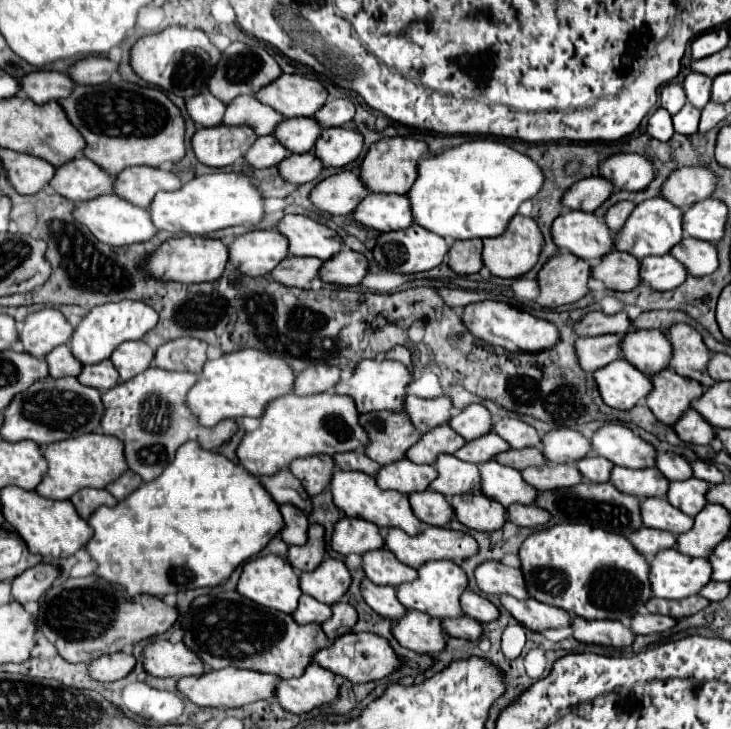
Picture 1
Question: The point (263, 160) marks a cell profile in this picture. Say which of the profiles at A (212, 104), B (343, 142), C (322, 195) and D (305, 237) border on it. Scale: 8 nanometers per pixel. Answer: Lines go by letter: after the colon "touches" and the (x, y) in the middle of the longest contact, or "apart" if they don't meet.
A: apart
B: apart
C: apart
D: apart

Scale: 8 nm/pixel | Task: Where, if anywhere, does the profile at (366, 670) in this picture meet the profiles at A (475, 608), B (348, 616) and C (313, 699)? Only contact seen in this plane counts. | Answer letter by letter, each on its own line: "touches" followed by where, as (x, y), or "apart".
A: apart
B: touches (342, 635)
C: touches (325, 667)

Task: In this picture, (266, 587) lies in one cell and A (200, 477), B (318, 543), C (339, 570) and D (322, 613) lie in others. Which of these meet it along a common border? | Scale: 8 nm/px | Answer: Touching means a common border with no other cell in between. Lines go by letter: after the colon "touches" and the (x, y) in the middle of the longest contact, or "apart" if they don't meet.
A: touches (250, 558)
B: touches (292, 566)
C: touches (299, 584)
D: touches (298, 604)

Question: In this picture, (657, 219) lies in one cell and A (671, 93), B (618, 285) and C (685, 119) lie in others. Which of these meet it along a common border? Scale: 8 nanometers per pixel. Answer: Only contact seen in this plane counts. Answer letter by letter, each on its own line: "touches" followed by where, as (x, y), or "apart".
A: apart
B: touches (627, 253)
C: apart

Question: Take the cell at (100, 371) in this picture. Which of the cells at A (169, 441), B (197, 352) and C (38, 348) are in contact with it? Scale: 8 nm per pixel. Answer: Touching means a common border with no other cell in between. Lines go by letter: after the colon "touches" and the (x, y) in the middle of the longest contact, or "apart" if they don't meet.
A: touches (111, 388)
B: apart
C: apart

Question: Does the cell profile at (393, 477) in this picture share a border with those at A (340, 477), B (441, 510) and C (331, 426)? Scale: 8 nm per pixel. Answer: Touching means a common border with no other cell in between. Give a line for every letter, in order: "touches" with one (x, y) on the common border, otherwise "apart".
A: touches (389, 489)
B: touches (417, 491)
C: apart

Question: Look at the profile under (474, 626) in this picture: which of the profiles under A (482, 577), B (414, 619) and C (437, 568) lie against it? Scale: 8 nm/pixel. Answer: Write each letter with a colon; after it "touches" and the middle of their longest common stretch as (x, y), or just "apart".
A: apart
B: touches (444, 629)
C: touches (453, 617)

